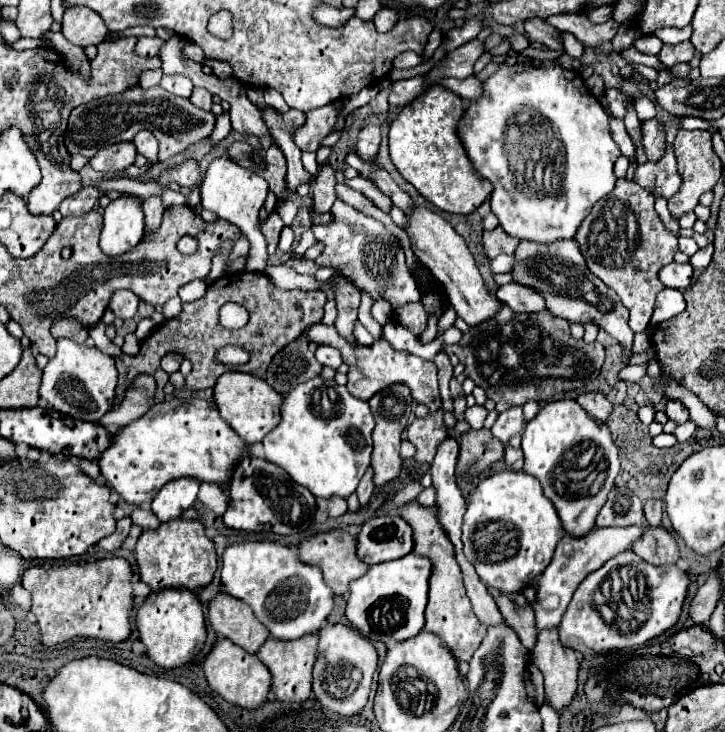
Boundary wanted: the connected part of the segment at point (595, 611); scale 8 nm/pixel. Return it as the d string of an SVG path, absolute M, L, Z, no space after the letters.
M632 550L610 558L576 588L560 622L562 644L590 654L640 646L678 622L688 590L688 576L676 566L652 566Z

